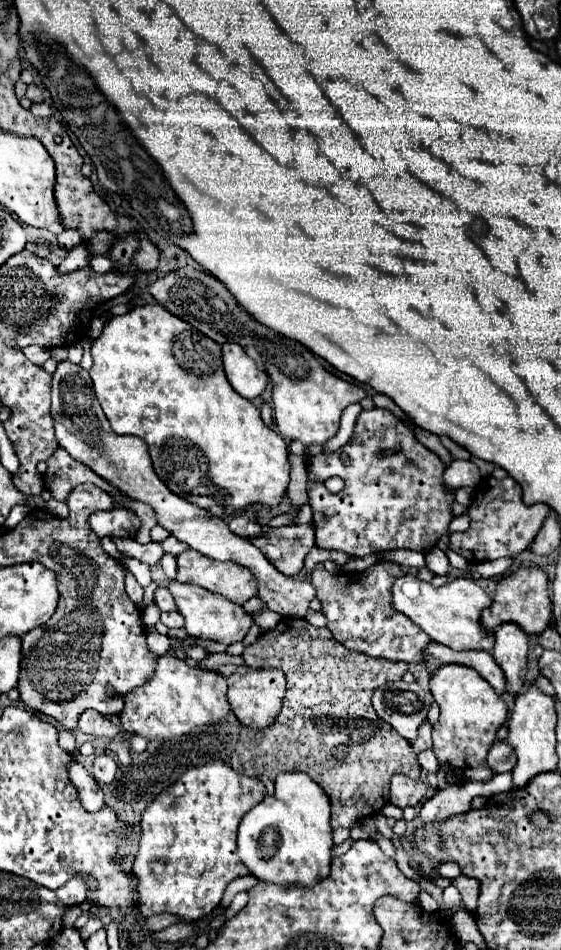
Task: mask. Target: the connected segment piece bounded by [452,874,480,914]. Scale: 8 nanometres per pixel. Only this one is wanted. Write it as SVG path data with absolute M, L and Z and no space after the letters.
M464 874L456 876L452 880L452 884L458 888L458 892L462 894L462 902L466 904L466 910L470 914L474 914L476 910L476 902L478 902L478 894L480 894L480 882L474 880L474 878L468 878Z

